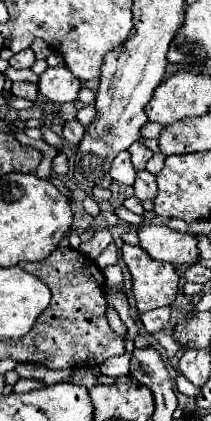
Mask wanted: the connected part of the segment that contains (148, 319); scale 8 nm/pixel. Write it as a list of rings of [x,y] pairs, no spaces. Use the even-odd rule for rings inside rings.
[[[160,307],[160,309],[152,309],[152,311],[146,311],[146,313],[140,313],[140,321],[144,323],[148,333],[162,331],[170,321],[170,307]]]

